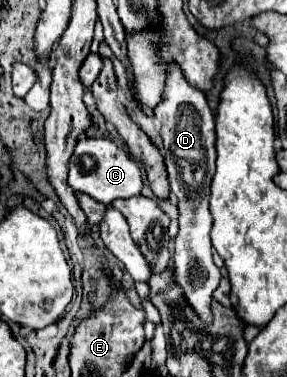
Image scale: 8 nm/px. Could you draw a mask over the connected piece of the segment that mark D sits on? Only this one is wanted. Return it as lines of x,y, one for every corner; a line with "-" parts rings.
174,65
166,79
164,101
154,109
156,119
162,129
160,135
164,139
164,163
168,171
168,181
172,191
178,197
178,235
174,239
174,281
184,289
184,299
192,305
194,313
206,325
212,325
212,291
220,283
220,269
212,261
212,243
210,229
212,217
208,211
210,201
210,181
216,173
216,131
212,125
212,111
208,107
206,95
184,79
182,71

